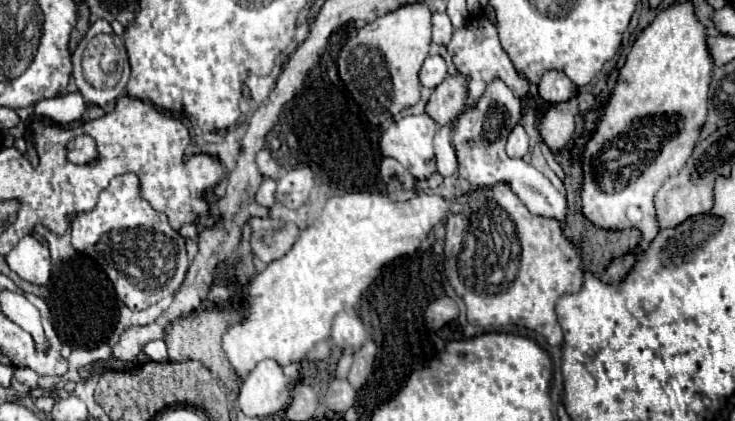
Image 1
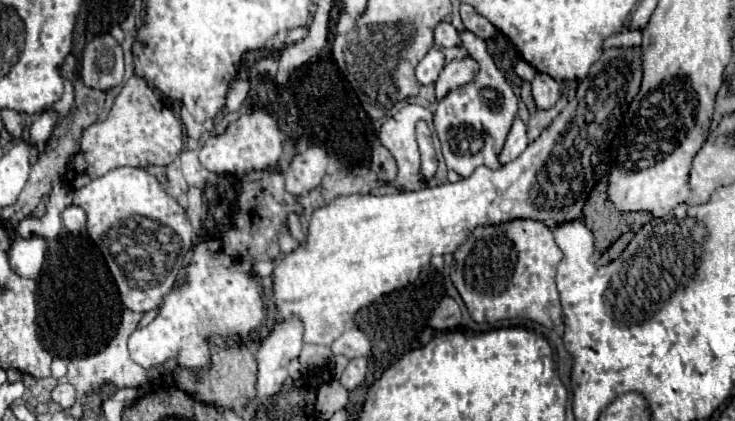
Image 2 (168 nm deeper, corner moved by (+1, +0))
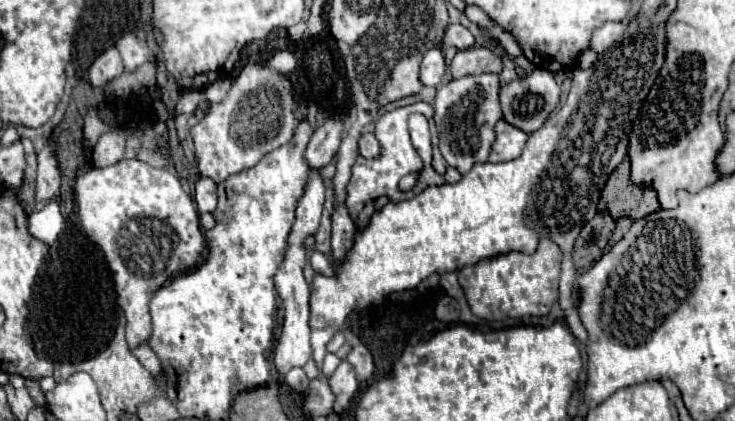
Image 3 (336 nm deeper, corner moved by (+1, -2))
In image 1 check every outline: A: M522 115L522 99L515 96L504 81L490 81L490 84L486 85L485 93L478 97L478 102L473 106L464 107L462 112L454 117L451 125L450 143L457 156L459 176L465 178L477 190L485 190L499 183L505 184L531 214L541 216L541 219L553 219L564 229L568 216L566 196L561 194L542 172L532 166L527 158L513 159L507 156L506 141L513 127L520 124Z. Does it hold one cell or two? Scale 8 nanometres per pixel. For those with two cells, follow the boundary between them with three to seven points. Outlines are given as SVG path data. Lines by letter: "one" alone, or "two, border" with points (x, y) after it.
A: one

